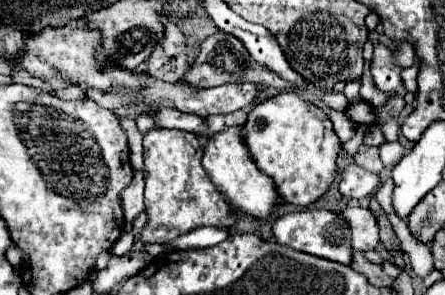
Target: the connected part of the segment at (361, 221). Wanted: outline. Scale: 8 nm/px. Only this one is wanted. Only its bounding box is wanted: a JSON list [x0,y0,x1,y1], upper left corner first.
[343,208,381,250]

